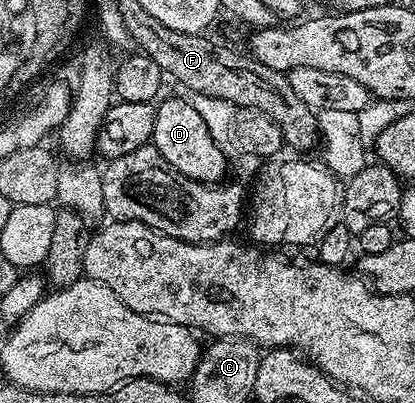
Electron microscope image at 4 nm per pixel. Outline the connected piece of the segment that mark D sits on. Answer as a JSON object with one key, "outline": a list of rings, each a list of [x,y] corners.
{"outline":[[[174,96],[171,100],[163,99],[154,109],[156,124],[154,126],[153,146],[158,153],[180,174],[196,182],[216,184],[227,179],[226,156],[223,145],[216,142],[209,133],[208,126],[200,118],[199,112],[189,99]]]}

